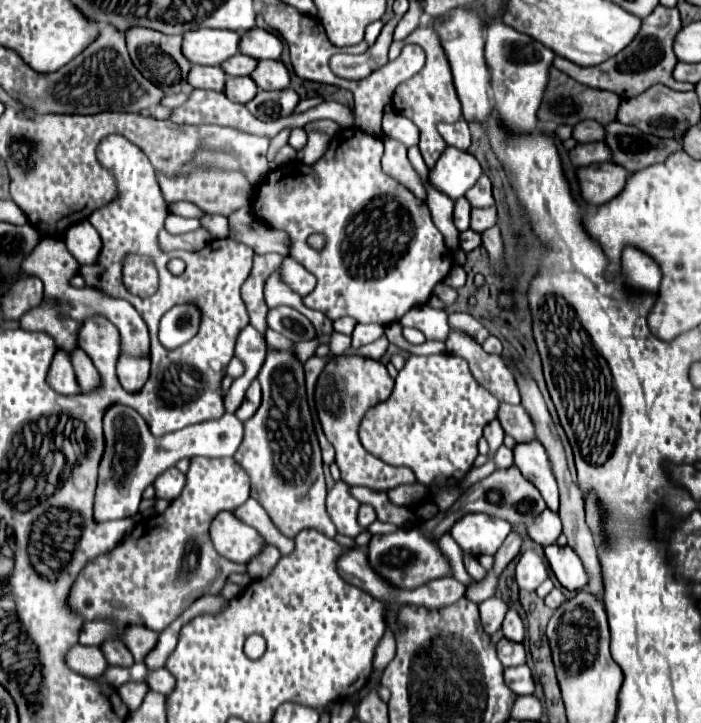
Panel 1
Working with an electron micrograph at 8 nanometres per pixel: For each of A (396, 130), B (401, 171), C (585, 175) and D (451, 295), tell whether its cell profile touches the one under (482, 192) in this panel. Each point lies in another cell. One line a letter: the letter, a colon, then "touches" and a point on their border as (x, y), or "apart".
A: apart
B: apart
C: apart
D: apart

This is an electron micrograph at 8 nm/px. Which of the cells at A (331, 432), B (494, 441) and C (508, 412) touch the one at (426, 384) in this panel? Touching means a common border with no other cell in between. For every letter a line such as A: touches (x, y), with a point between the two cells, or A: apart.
A: touches (372, 453)
B: touches (486, 425)
C: touches (497, 410)

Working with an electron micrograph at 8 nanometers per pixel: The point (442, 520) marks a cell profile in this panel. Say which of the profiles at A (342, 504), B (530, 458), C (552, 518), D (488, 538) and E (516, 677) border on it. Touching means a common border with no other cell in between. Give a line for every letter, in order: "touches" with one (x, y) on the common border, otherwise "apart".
A: apart
B: touches (531, 483)
C: touches (536, 517)
D: touches (485, 513)
E: apart

